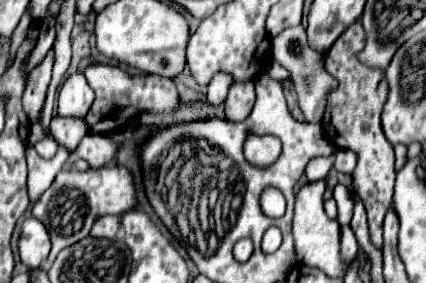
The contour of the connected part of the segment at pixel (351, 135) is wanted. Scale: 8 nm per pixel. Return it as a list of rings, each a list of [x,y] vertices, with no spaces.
[[[357,21],[349,25],[343,35],[331,45],[325,53],[325,71],[333,75],[339,85],[327,93],[327,107],[323,115],[323,131],[339,149],[349,149],[357,155],[353,177],[353,191],[363,201],[371,241],[377,249],[383,245],[383,219],[391,207],[393,185],[395,185],[395,155],[393,145],[387,141],[381,129],[381,111],[389,95],[389,85],[385,79],[385,71],[363,65],[357,59],[357,53],[365,47],[365,31]]]

